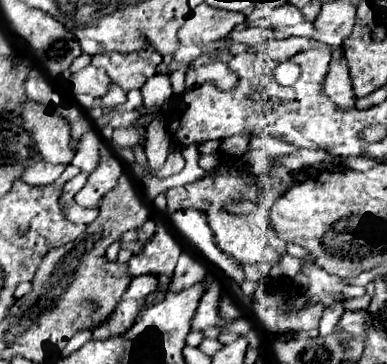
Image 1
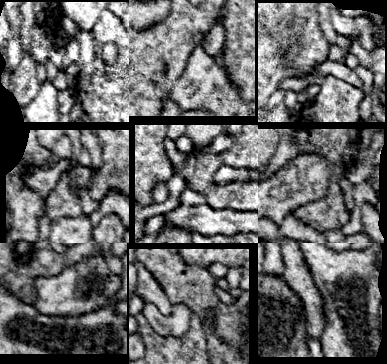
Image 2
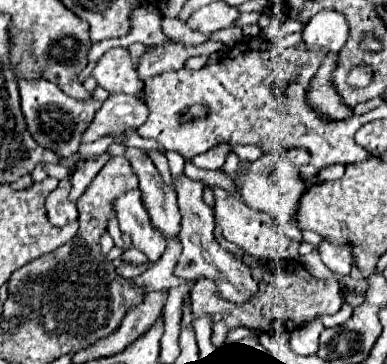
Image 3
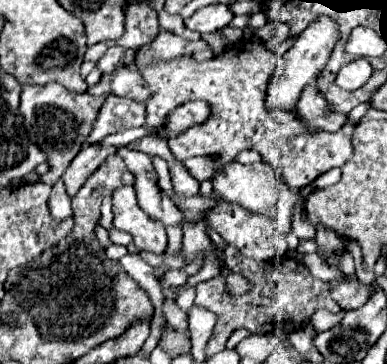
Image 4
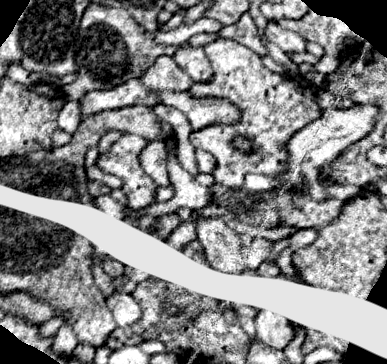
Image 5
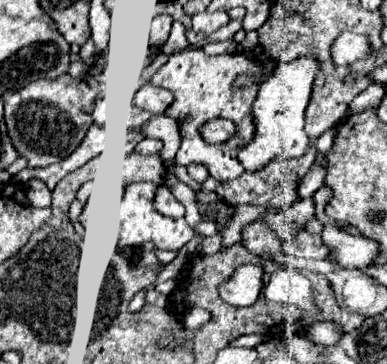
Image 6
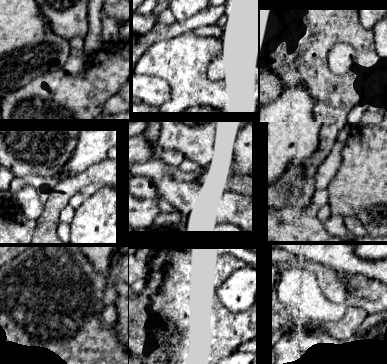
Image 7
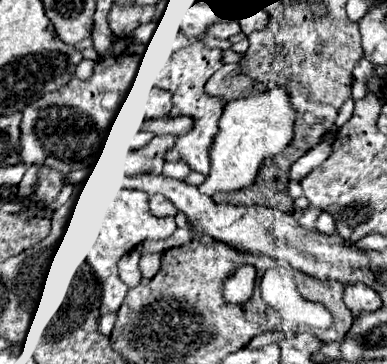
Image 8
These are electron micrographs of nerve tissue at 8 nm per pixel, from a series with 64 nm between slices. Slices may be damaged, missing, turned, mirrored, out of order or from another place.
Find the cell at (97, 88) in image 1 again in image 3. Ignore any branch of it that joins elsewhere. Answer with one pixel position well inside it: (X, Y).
(116, 73)

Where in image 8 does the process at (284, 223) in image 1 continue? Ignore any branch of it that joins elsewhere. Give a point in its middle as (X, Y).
(356, 184)

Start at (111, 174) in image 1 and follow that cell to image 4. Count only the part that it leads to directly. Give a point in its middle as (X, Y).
(91, 158)

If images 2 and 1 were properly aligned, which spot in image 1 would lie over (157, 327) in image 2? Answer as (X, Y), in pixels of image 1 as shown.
(61, 193)

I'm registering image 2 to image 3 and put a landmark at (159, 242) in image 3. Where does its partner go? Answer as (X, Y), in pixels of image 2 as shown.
(246, 236)

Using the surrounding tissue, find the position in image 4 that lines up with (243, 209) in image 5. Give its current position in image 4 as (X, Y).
(252, 189)

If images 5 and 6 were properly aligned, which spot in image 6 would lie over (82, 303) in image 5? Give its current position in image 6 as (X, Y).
(161, 335)

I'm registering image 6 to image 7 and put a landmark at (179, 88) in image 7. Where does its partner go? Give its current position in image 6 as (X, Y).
(190, 101)

